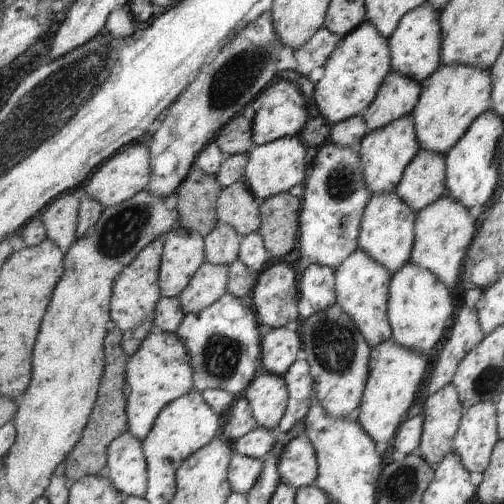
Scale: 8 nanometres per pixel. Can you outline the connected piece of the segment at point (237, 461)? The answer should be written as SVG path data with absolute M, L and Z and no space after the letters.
M233 453L233 459L230 463L228 479L234 493L247 495L257 480L263 474L264 460L257 460L249 456Z

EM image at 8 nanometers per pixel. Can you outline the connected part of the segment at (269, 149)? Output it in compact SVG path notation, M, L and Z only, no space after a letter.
M295 137L281 138L270 144L255 145L255 148L249 154L248 166L245 172L245 182L249 184L251 192L260 201L265 201L273 196L278 196L289 192L291 188L305 182L309 170L307 162L307 146Z

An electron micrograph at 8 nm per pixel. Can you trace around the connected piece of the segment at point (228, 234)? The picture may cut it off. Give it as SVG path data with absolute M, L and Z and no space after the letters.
M220 224L214 232L204 238L206 262L229 267L240 259L242 238L231 226Z

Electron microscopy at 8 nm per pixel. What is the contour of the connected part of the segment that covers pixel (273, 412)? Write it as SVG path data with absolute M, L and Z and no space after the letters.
M263 372L247 388L244 396L250 403L257 427L278 432L289 401L285 378Z

